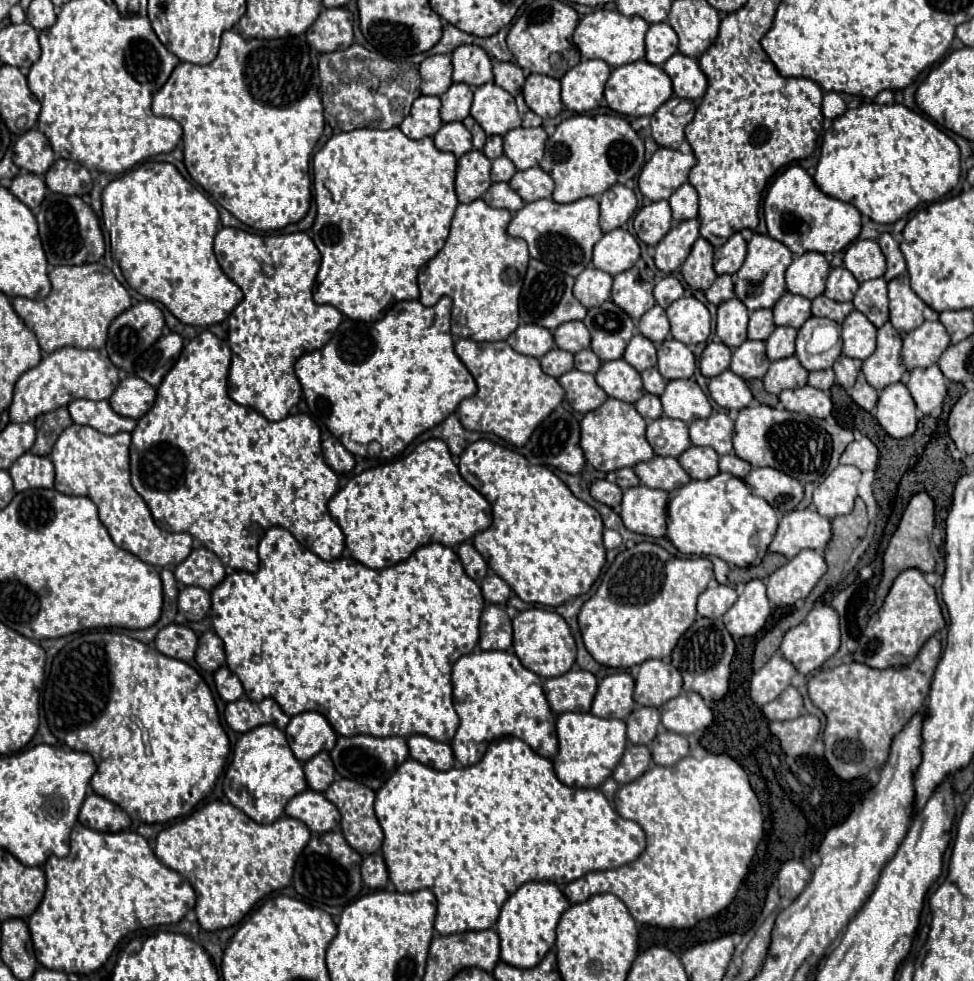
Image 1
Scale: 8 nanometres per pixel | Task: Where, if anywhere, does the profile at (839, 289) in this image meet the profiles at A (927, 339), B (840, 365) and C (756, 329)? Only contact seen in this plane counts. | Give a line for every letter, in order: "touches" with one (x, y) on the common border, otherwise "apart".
A: apart
B: apart
C: apart

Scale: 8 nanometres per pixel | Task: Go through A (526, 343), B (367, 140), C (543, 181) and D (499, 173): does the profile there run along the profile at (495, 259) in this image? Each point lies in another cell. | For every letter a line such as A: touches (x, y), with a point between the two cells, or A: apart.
A: touches (513, 332)
B: touches (436, 253)
C: apart
D: apart

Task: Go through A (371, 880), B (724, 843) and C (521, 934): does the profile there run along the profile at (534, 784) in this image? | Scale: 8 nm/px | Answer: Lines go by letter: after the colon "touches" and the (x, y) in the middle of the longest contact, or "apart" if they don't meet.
A: touches (386, 866)
B: touches (620, 865)
C: touches (517, 889)

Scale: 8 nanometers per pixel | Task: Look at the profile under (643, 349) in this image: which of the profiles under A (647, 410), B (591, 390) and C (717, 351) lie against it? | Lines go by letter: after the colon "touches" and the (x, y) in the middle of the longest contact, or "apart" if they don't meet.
A: apart
B: apart
C: apart

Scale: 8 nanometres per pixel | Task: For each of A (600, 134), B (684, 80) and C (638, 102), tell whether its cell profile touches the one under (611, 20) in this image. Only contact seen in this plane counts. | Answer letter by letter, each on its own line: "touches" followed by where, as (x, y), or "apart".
A: apart
B: apart
C: touches (627, 63)

